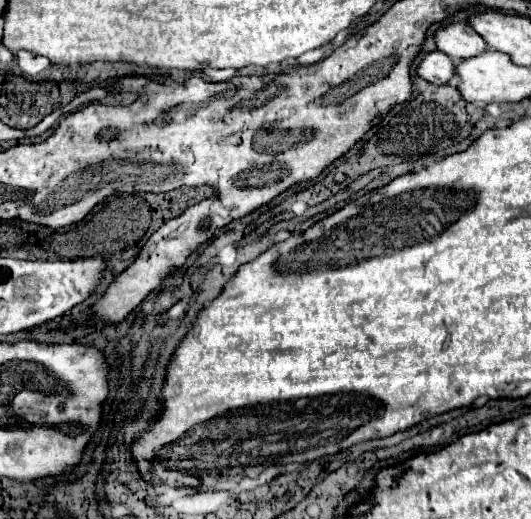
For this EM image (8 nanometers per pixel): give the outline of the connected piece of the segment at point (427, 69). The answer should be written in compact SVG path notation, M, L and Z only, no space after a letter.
M438 50L428 52L416 68L416 74L430 84L446 84L454 76L452 72L454 72L454 62Z

